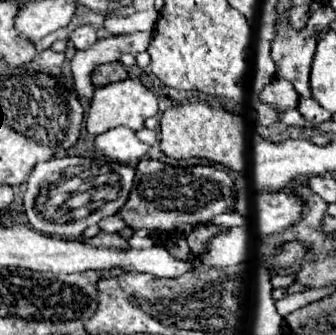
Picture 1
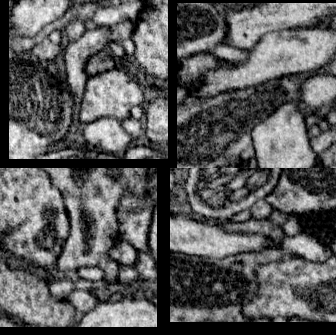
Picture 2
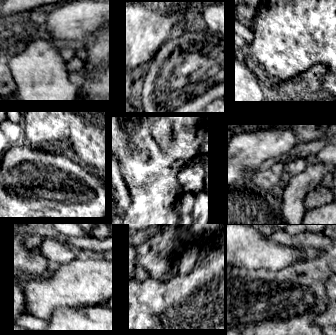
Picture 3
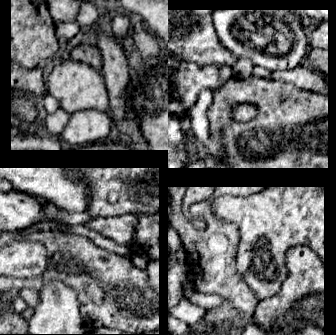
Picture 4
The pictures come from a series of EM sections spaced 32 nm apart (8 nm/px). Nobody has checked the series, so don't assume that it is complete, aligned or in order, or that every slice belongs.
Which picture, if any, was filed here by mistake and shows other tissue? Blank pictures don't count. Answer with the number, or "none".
none

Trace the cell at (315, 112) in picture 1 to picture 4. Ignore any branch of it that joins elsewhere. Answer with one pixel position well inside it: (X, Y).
(176, 271)

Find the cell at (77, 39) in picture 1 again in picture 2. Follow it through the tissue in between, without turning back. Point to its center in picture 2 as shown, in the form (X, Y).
(74, 30)

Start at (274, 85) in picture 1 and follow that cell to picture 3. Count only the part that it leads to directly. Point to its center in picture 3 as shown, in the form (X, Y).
(185, 202)

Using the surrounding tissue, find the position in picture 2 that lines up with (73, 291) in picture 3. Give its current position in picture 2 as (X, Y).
(286, 16)

